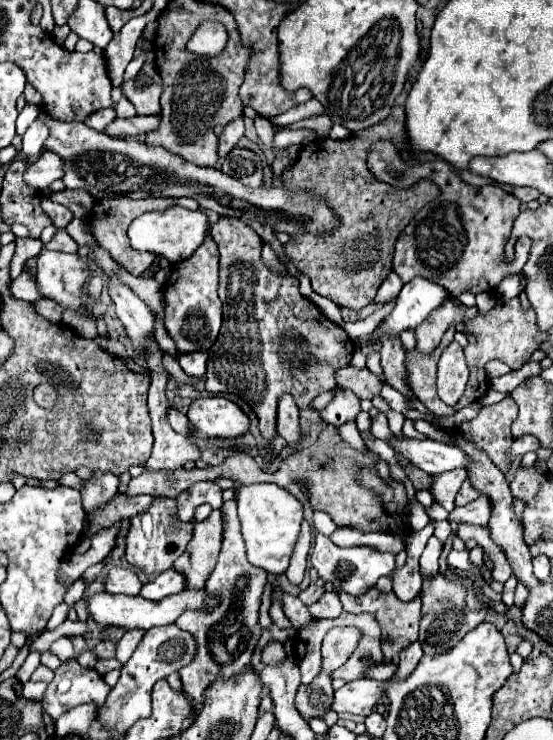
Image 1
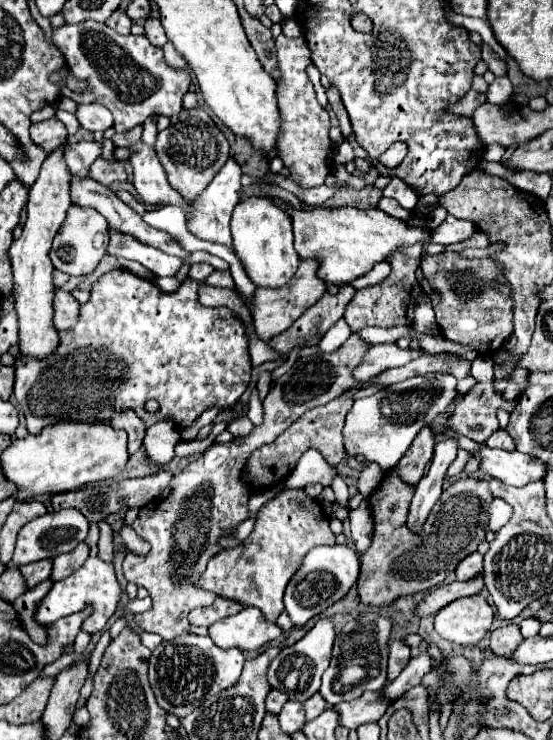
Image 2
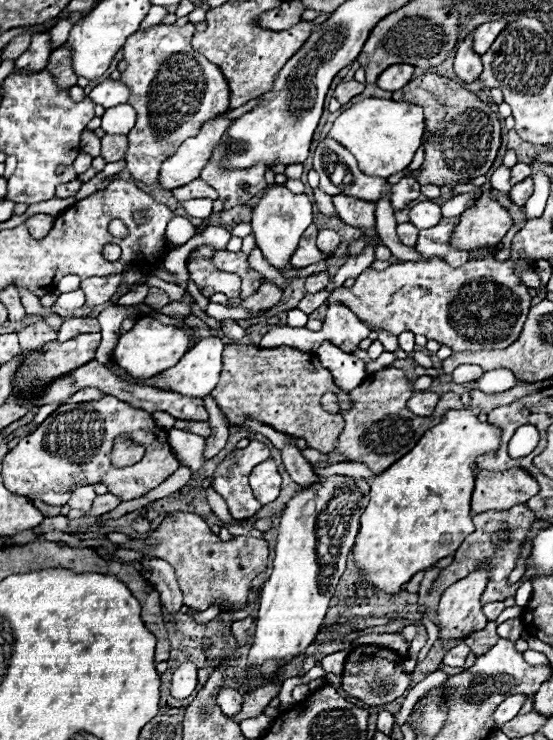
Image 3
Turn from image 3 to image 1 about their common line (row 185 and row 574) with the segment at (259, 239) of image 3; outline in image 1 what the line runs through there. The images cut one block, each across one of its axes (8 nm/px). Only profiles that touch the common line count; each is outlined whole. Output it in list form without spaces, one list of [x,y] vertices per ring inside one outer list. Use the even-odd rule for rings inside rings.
[[[256,482],[250,486],[240,486],[236,488],[236,500],[238,500],[238,516],[242,524],[242,536],[246,542],[248,560],[254,566],[264,568],[268,574],[274,576],[284,574],[300,532],[300,522],[304,512],[300,500],[272,482]]]

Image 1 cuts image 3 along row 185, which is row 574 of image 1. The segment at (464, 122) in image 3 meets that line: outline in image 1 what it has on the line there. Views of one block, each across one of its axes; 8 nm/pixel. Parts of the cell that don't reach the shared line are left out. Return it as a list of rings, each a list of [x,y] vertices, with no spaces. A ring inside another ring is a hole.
[[[452,568],[448,574],[434,574],[430,578],[422,576],[422,620],[420,620],[420,644],[424,654],[444,654],[454,648],[470,630],[480,626],[488,614],[488,604],[476,596],[476,584],[466,578],[454,574]]]

